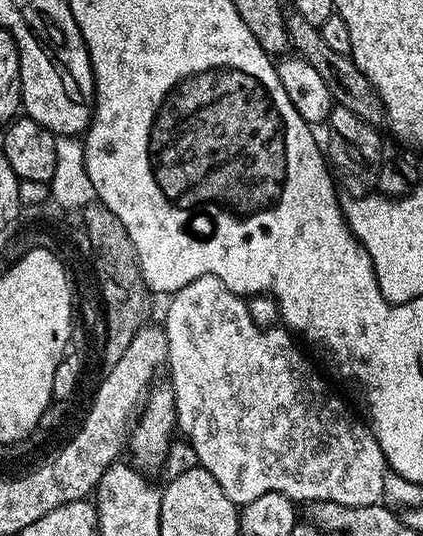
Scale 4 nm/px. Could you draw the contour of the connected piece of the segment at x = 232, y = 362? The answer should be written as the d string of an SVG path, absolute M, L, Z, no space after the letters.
M201 274L184 281L182 288L170 295L167 306L167 366L171 370L169 385L175 394L175 421L181 434L191 441L190 453L199 458L199 465L206 468L221 484L221 492L229 496L235 505L242 508L248 506L257 496L265 496L265 492L281 492L296 504L313 502L332 502L342 506L374 506L383 498L385 476L389 467L381 452L381 444L377 444L375 433L366 421L358 422L355 414L331 391L331 386L315 371L315 366L299 351L300 343L296 341L290 330L276 324L267 329L258 327L249 314L247 302L240 295L234 294L217 276Z

